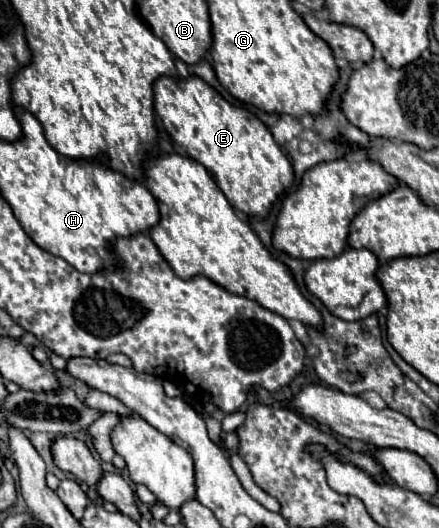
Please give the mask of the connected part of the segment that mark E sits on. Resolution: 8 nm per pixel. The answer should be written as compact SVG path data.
M161 76L153 84L153 92L155 92L155 112L159 114L165 130L193 160L197 160L209 170L211 178L219 184L229 204L245 212L247 216L265 216L271 204L277 200L277 196L293 182L291 162L281 152L279 144L273 140L269 128L247 108L233 106L231 102L227 102L213 86L209 86L199 76L189 78Z

